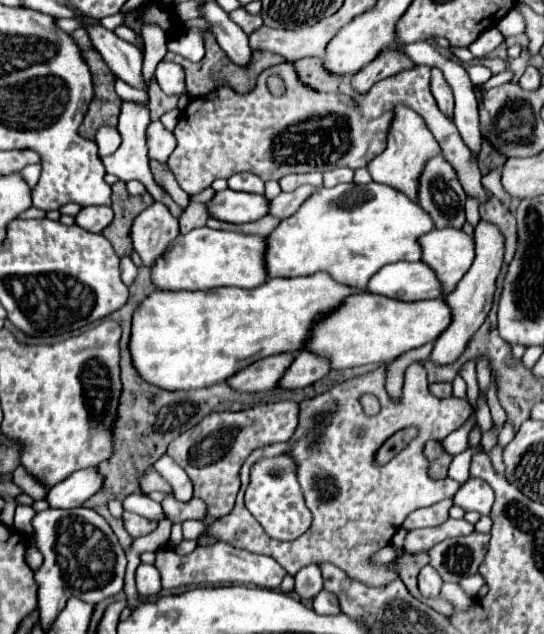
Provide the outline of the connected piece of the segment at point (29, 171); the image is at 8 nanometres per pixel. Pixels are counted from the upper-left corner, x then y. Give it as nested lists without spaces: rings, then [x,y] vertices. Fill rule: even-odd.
[[[40,164],[28,165],[21,170],[20,174],[22,178],[28,183],[30,189],[33,190],[41,174],[41,165]]]

